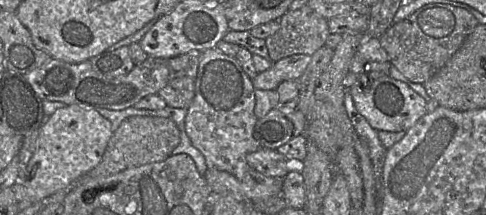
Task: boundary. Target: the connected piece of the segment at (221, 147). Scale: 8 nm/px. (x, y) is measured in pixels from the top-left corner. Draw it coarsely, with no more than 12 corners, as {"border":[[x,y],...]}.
{"border":[[200,54],[186,134],[208,169],[242,179],[255,88],[235,57]]}

